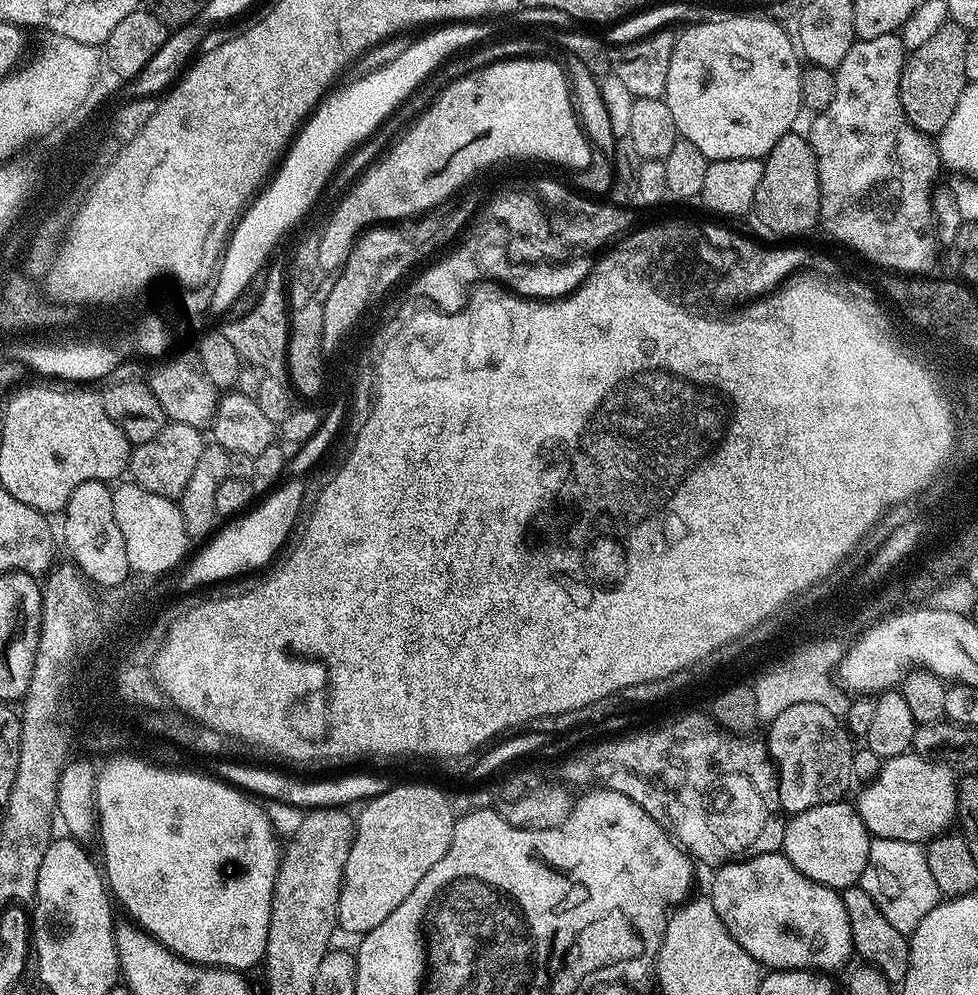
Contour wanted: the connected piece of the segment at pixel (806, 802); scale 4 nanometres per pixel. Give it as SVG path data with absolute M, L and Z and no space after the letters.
M816 700L798 702L787 707L782 714L767 725L766 747L772 762L776 766L776 785L780 791L780 806L785 813L805 812L814 806L826 806L845 799L848 787L854 784L852 774L852 755L854 740L847 727L828 709L827 703Z

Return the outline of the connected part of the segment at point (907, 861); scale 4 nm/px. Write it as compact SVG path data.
M873 839L859 887L874 898L878 910L886 914L886 922L905 934L911 934L918 922L922 922L922 918L926 918L926 914L930 914L942 900L938 882L934 882L934 874L930 874L926 862L926 851L914 842Z

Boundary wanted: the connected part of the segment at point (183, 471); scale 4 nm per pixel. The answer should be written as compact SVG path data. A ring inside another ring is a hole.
M165 423L164 428L150 442L142 442L131 449L128 458L128 472L131 483L150 490L150 494L162 494L166 498L176 500L186 490L186 482L190 482L190 474L194 474L194 466L198 466L198 458L202 458L202 450L206 443L203 431L185 424Z

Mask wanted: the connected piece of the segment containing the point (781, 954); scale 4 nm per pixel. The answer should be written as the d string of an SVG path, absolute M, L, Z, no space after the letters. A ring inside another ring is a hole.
M783 851L751 856L748 860L733 860L730 864L719 865L715 872L710 899L714 910L718 910L718 918L722 918L738 946L765 969L832 974L835 968L853 959L850 918L846 918L843 895L837 889L806 878L785 858Z

